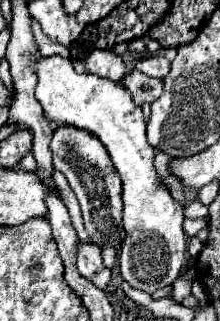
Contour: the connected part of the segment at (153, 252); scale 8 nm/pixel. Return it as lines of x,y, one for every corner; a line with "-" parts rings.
59,55
43,57
35,63
39,77
35,97
41,103
45,117
55,123
69,123
81,129
89,129
107,147
115,169
123,181
123,223
125,239
121,245
119,267
123,279
149,295
157,289
173,285
187,263
189,237
183,231
183,203
171,197
171,191
163,185
155,169
155,149
149,147
145,135
145,117
141,107
133,101
131,91
117,81
97,75
79,75
69,59

